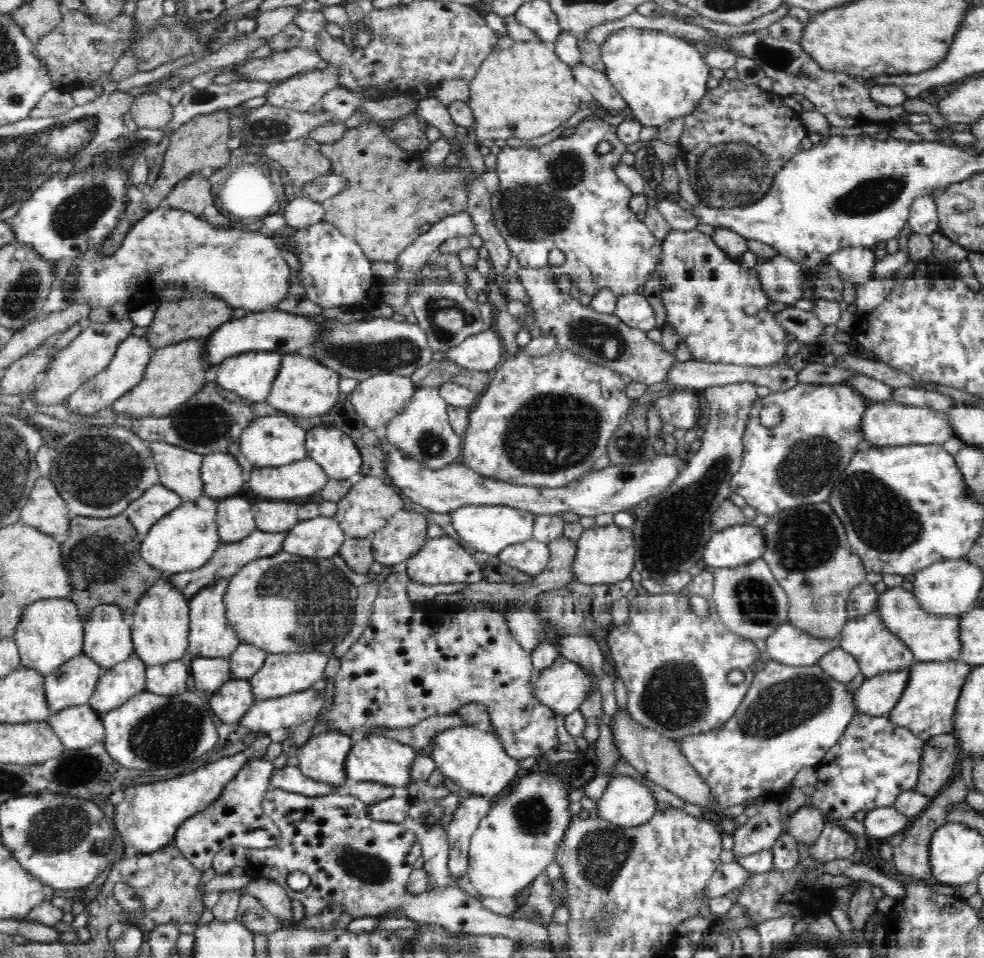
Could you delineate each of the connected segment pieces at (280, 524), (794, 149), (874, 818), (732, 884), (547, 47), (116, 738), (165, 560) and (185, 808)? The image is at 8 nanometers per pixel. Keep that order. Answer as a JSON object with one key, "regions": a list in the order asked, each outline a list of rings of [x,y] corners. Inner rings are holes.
{"regions":[[[[262,499],[253,500],[252,508],[258,530],[276,532],[292,528],[298,520],[299,506],[286,501]]],[[[722,78],[717,87],[707,90],[707,94],[710,94],[712,104],[706,106],[706,104],[701,101],[695,112],[686,116],[683,132],[678,142],[680,154],[686,161],[686,165],[688,165],[688,173],[690,173],[693,188],[697,192],[700,198],[700,204],[702,205],[712,206],[714,208],[726,207],[727,209],[752,206],[752,204],[759,202],[765,194],[768,194],[775,174],[778,173],[795,154],[812,148],[813,144],[810,139],[808,139],[809,132],[804,126],[800,126],[801,120],[796,118],[796,112],[794,112],[794,109],[784,106],[784,102],[782,102],[782,97],[784,96],[780,96],[779,94],[776,96],[773,92],[764,92],[764,90],[760,89],[756,84],[748,85],[747,83],[739,81],[737,78],[730,80]]],[[[880,807],[867,812],[863,821],[866,829],[865,835],[877,840],[888,840],[893,835],[907,829],[909,818],[892,807]]],[[[734,860],[730,863],[721,863],[708,881],[703,890],[703,896],[707,900],[730,895],[734,888],[741,888],[745,880],[750,878],[754,872],[742,868]]],[[[509,35],[499,36],[492,52],[480,65],[475,77],[469,82],[468,106],[473,110],[477,142],[489,138],[520,140],[538,138],[562,126],[579,109],[581,99],[574,92],[575,76],[572,69],[556,53],[552,43],[536,41],[516,41]]],[[[141,691],[122,706],[101,714],[105,729],[102,743],[108,755],[128,768],[160,770],[162,766],[180,766],[200,758],[218,744],[218,732],[210,718],[210,710],[196,692],[158,695]]],[[[205,495],[165,514],[141,537],[142,558],[167,576],[204,566],[221,544],[216,522],[217,502]]],[[[256,737],[251,740],[251,745],[234,756],[220,758],[218,762],[212,762],[204,768],[198,768],[192,774],[164,780],[164,782],[152,782],[152,784],[140,784],[128,788],[124,794],[124,800],[115,807],[114,824],[116,831],[120,833],[124,845],[134,846],[137,852],[151,853],[172,844],[176,832],[188,818],[210,806],[214,800],[220,798],[224,786],[240,772],[250,760],[263,758],[272,741],[270,737]]]]}

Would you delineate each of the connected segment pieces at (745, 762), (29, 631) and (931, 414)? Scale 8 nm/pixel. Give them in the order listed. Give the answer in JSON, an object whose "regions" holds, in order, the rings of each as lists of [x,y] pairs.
{"regions":[[[[769,660],[754,675],[746,697],[732,718],[711,733],[684,737],[678,744],[688,763],[711,787],[715,798],[723,806],[738,806],[756,799],[764,790],[786,789],[800,770],[818,766],[828,750],[839,742],[857,713],[856,700],[852,702],[852,694],[846,692],[844,683],[828,676],[822,667],[817,664],[788,666]]],[[[70,598],[36,600],[26,606],[20,616],[21,621],[12,637],[16,641],[22,667],[38,670],[46,677],[68,659],[83,652],[84,624],[78,613],[78,605]]],[[[868,402],[863,414],[862,433],[864,442],[872,446],[906,446],[912,443],[939,444],[955,436],[954,427],[944,411],[930,410],[924,406],[910,406],[898,402]]]]}

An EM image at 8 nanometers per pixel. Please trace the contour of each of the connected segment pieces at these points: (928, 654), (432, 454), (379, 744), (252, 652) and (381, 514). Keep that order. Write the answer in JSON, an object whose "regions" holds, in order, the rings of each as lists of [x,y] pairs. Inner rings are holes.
{"regions":[[[[901,586],[886,589],[879,594],[875,610],[879,611],[879,616],[887,629],[903,639],[903,643],[912,651],[916,662],[960,660],[960,615],[930,614],[919,605],[913,591],[908,591]]],[[[436,387],[417,388],[401,413],[388,421],[382,435],[405,456],[412,457],[412,460],[428,468],[438,469],[455,464],[460,461],[463,437],[456,434],[451,427],[447,413],[448,406]]],[[[372,735],[354,740],[351,753],[348,754],[345,773],[349,783],[372,781],[388,786],[408,786],[411,782],[411,770],[415,766],[416,752],[384,735]]],[[[241,642],[228,658],[234,679],[249,679],[264,664],[268,652],[258,646]]],[[[368,475],[360,478],[348,492],[348,495],[337,502],[337,512],[333,519],[340,523],[340,528],[348,536],[364,538],[386,526],[392,515],[404,508],[406,508],[404,501],[395,488],[392,488],[384,479]]]]}

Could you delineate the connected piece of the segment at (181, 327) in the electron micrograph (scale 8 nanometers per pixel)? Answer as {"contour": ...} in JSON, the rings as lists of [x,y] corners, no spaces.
{"contour":[[[186,291],[176,302],[162,303],[156,309],[154,320],[147,326],[145,338],[152,349],[160,349],[188,338],[210,337],[220,325],[232,320],[232,308],[224,300],[206,291]]]}

